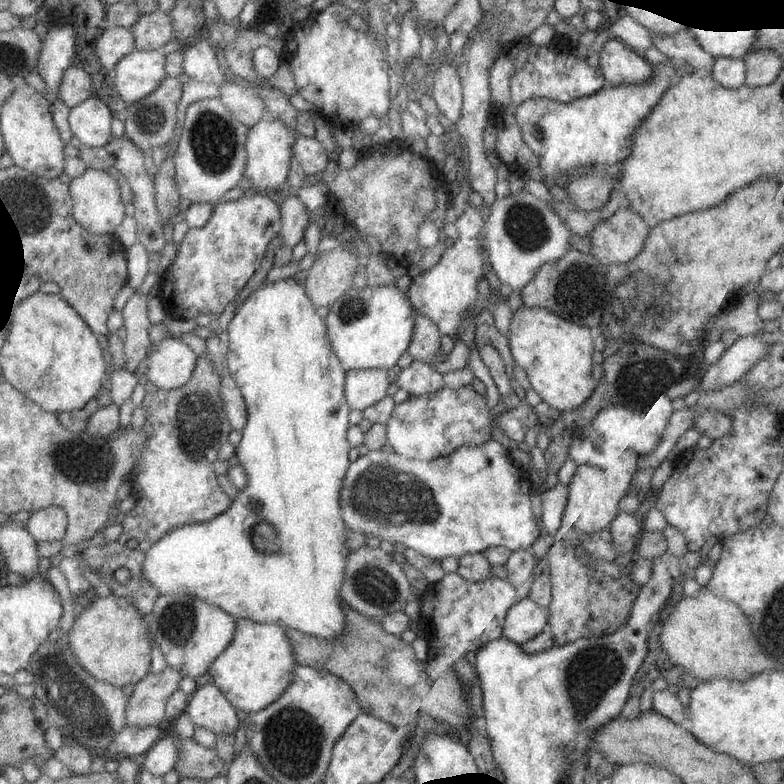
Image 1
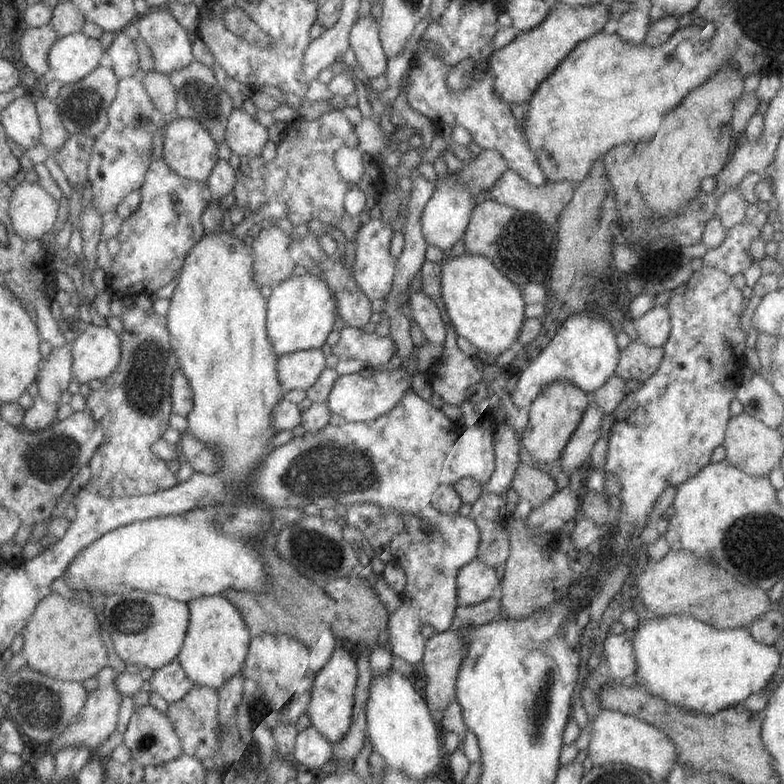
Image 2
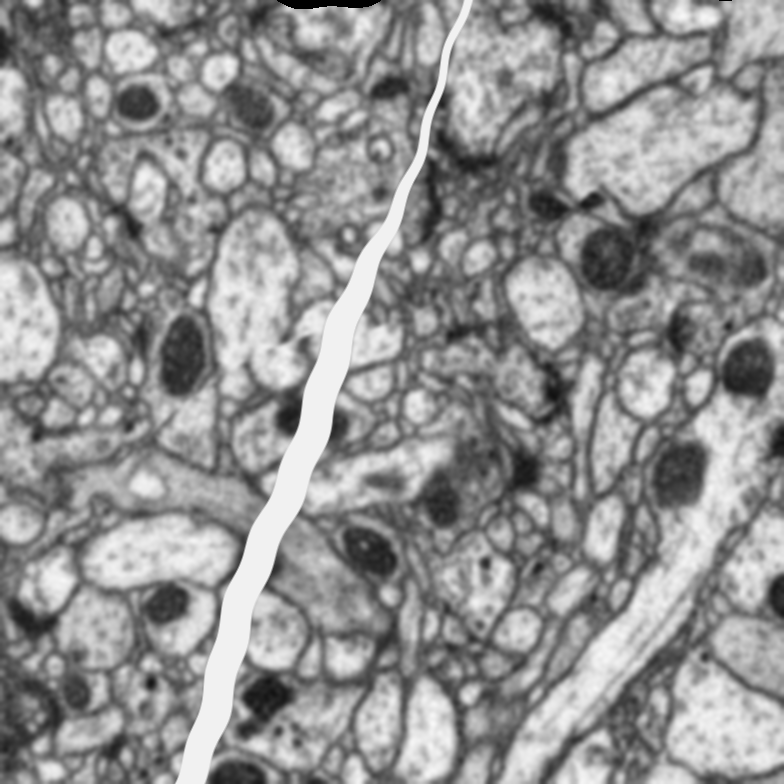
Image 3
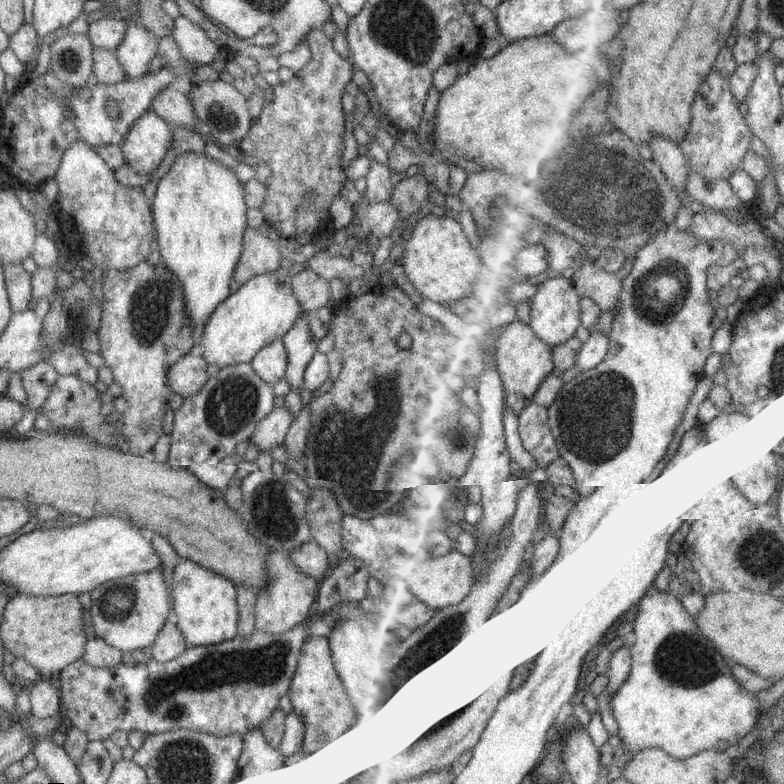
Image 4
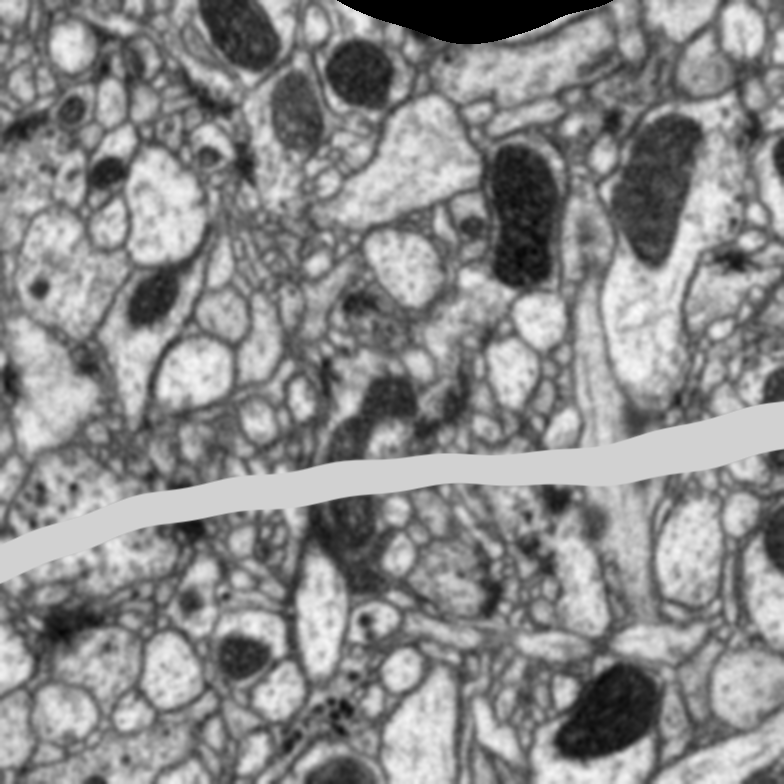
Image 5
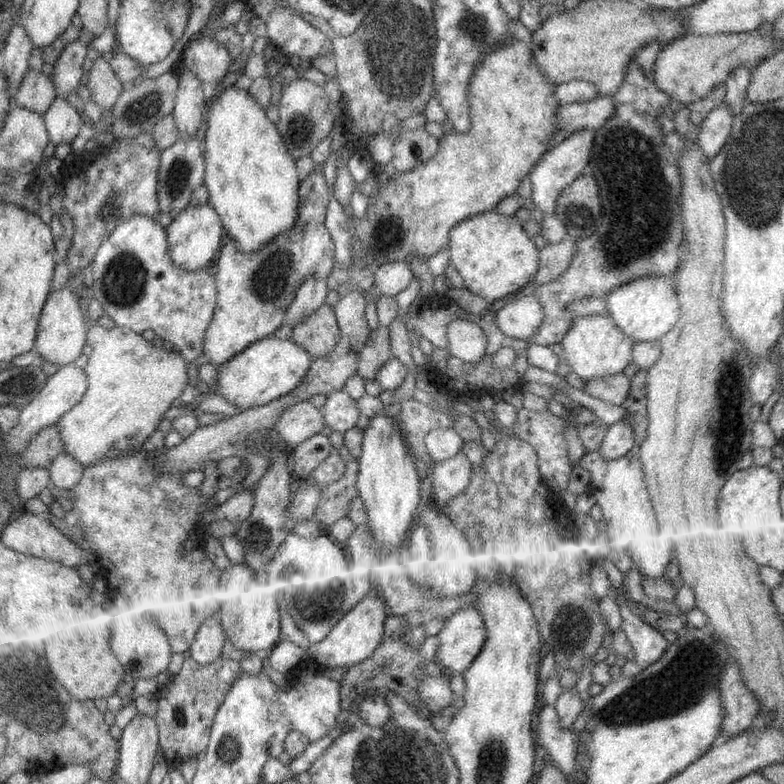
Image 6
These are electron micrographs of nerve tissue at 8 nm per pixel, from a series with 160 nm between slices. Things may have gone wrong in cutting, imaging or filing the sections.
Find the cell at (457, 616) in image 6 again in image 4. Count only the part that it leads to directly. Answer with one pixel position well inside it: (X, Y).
(445, 581)

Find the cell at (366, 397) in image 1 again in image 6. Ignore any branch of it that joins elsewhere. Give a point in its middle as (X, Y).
(341, 411)

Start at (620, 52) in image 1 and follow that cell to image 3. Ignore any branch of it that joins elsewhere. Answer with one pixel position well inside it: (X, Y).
(605, 37)

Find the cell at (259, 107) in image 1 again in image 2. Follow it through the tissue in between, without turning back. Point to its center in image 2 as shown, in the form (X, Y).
(161, 92)

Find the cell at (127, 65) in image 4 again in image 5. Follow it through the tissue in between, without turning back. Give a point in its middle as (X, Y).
(109, 162)

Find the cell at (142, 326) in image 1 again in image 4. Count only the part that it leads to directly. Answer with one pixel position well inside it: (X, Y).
(38, 381)

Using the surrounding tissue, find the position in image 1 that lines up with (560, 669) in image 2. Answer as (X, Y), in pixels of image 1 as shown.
(592, 715)

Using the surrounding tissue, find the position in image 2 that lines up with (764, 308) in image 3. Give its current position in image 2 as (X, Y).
(693, 253)

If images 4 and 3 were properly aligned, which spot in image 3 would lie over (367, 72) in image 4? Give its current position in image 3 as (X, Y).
(447, 115)

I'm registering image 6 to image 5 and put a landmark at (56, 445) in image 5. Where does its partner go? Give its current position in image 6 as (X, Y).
(128, 424)

